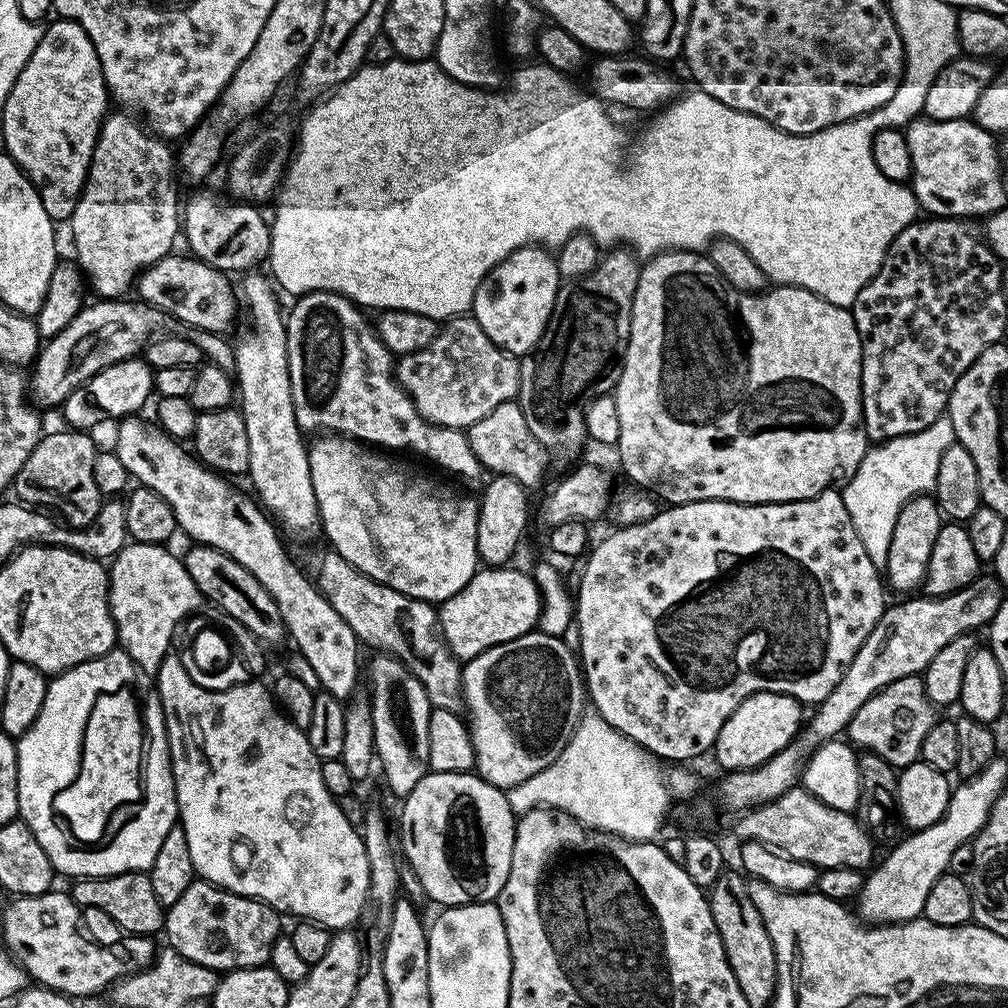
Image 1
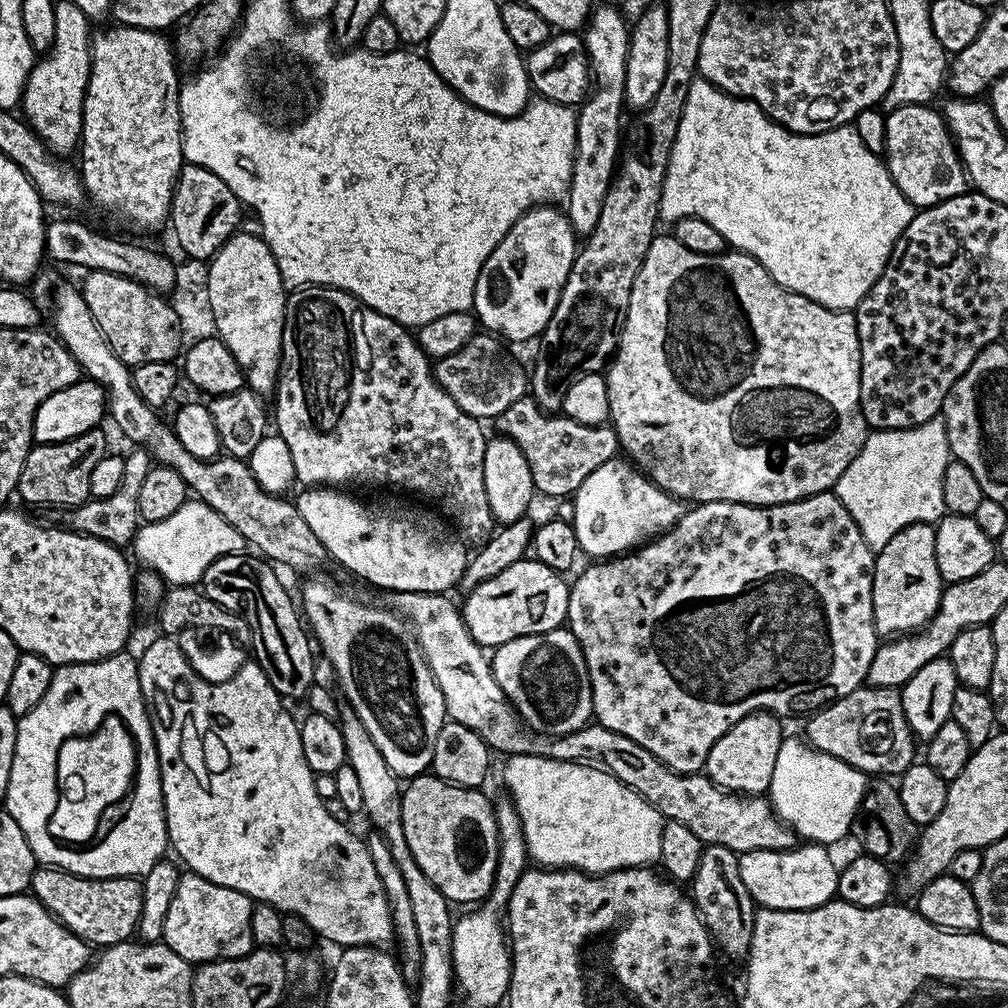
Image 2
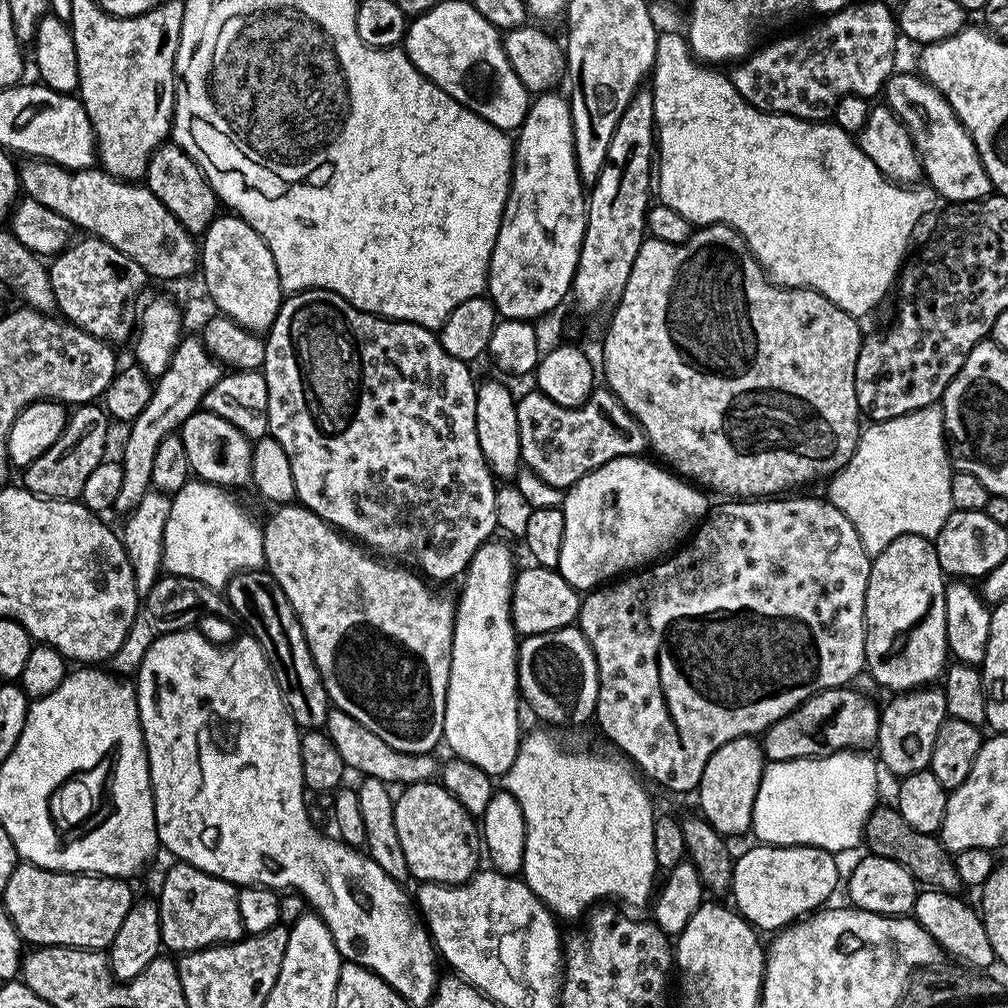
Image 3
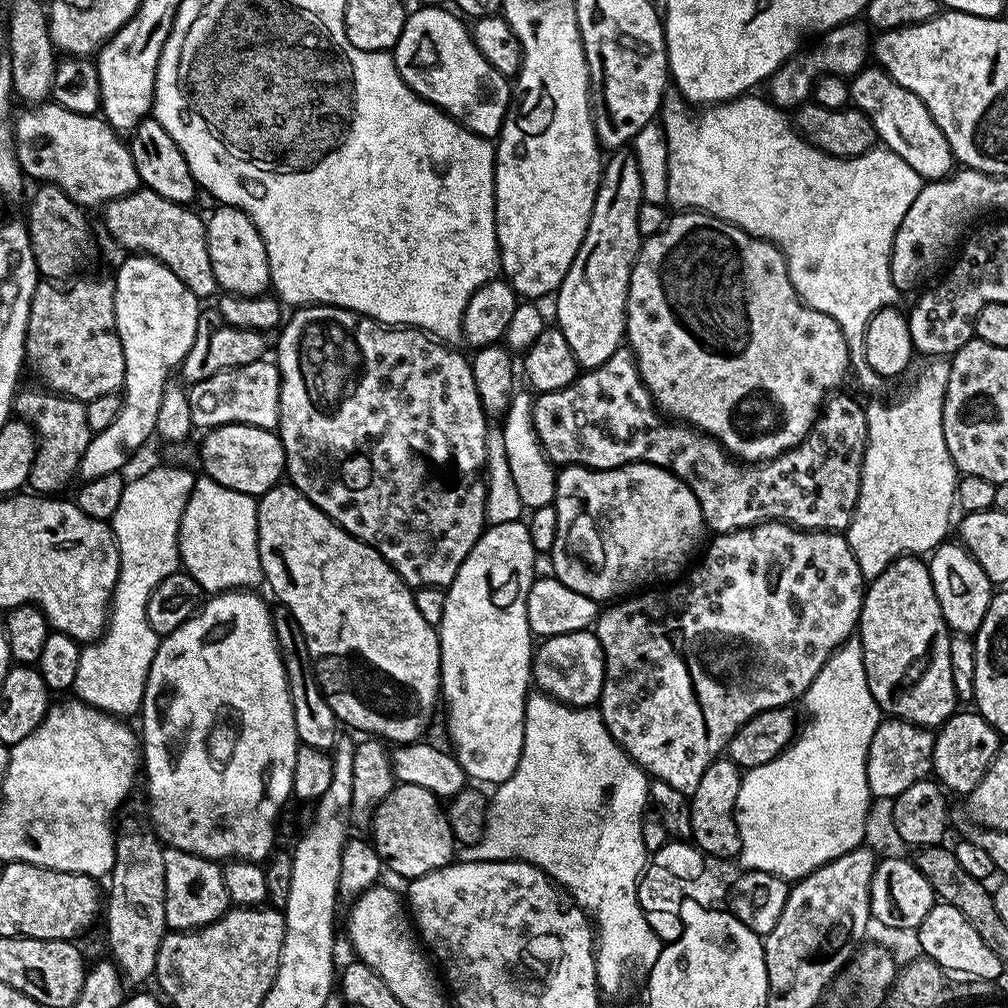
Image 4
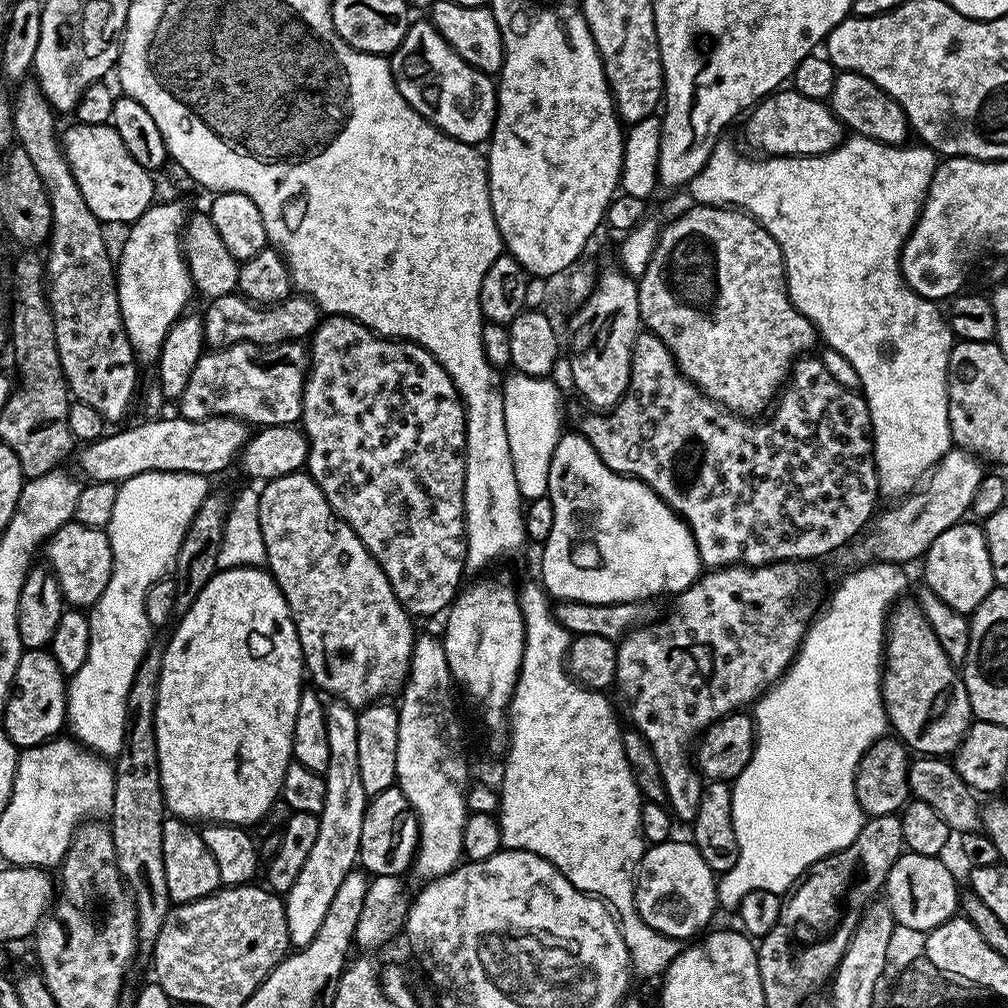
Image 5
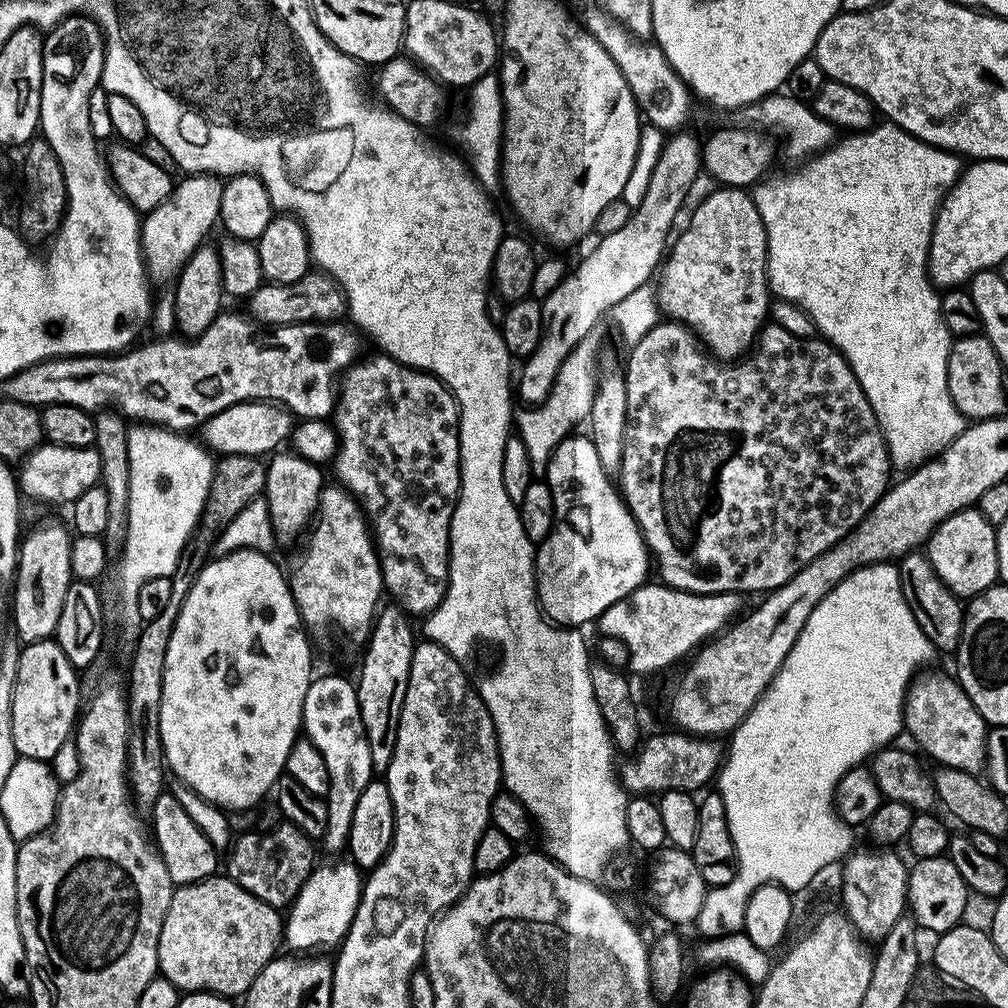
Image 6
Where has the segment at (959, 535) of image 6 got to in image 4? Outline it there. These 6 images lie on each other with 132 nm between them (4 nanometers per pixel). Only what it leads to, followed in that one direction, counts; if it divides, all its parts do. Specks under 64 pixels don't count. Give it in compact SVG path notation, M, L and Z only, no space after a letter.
M945 542L933 548L926 560L930 570L930 582L934 582L934 594L938 594L938 606L942 606L944 621L956 634L975 634L986 618L986 610L994 595L994 585L986 578L986 570L978 566L976 559L959 542Z

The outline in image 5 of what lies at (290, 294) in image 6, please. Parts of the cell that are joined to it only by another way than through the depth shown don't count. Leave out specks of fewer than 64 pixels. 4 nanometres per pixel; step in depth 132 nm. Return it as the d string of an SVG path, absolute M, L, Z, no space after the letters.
M239 294L207 301L208 309L203 309L202 312L205 345L212 350L242 343L271 346L285 342L300 342L311 337L322 319L322 313L312 301L312 297L307 294L292 294L285 304L280 303L257 306Z

